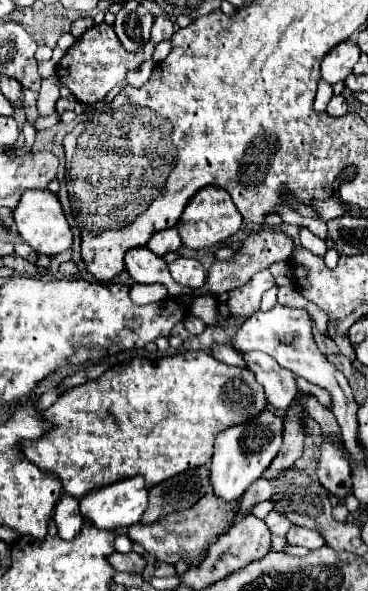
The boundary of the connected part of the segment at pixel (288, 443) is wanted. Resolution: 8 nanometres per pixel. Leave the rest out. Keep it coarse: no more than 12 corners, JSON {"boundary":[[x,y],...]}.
{"boundary":[[293,401],[285,419],[283,449],[263,473],[267,481],[301,457],[303,407]]}

